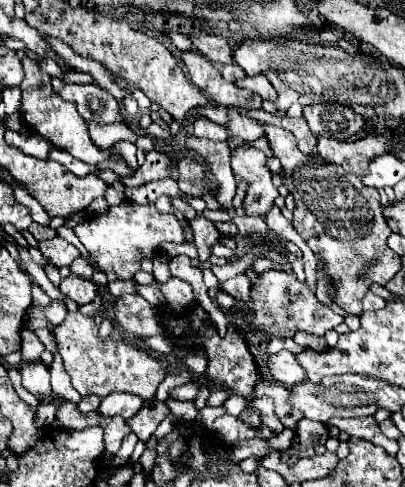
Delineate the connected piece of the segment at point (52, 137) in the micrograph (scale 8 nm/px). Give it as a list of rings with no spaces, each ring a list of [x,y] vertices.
[[[25,58],[23,60],[23,70],[25,70],[25,76],[23,76],[23,82],[21,82],[21,92],[23,92],[23,102],[21,102],[21,118],[27,122],[27,126],[33,126],[31,130],[37,132],[39,136],[43,136],[45,140],[49,140],[55,148],[59,150],[65,150],[69,154],[73,154],[75,158],[87,162],[87,164],[99,164],[99,162],[105,162],[109,158],[111,152],[121,152],[127,160],[127,166],[129,168],[137,168],[137,158],[135,158],[135,144],[129,144],[129,142],[119,142],[115,144],[111,150],[101,150],[97,148],[91,138],[89,138],[89,132],[87,132],[87,124],[85,120],[77,114],[75,106],[71,102],[65,102],[61,98],[57,98],[57,94],[53,94],[53,88],[49,86],[49,74],[41,72],[39,64],[31,58]]]

